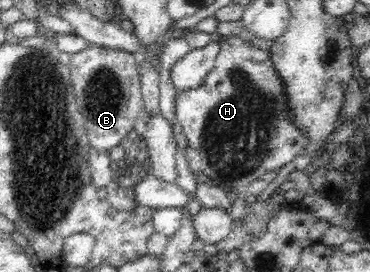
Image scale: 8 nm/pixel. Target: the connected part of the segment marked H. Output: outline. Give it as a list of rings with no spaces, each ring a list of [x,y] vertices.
[[[245,35],[222,36],[219,45],[214,68],[211,68],[196,90],[177,92],[174,108],[176,120],[186,135],[187,144],[198,149],[204,157],[201,172],[219,187],[236,191],[261,178],[266,172],[277,172],[294,159],[303,156],[306,137],[290,121],[292,111],[288,109],[283,82],[274,70],[269,51],[250,45]]]

